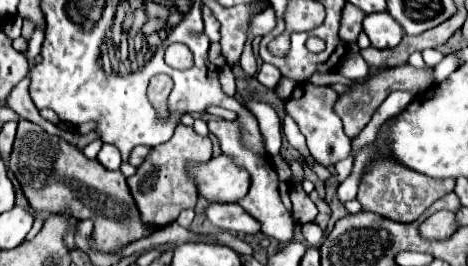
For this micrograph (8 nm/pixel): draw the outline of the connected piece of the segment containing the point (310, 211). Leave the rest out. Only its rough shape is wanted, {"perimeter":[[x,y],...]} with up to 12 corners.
{"perimeter":[[301,184],[291,192],[293,220],[303,224],[315,220],[317,208]]}

